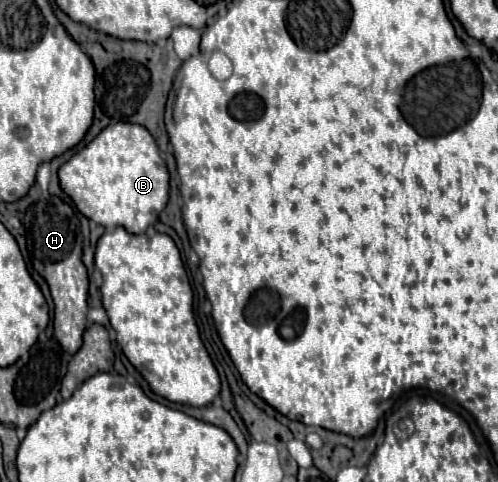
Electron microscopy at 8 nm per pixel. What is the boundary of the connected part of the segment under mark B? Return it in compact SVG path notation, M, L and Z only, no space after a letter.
M129 122L103 128L93 142L73 154L59 168L59 182L61 190L73 200L73 204L83 216L101 226L123 226L129 234L143 234L157 220L169 200L169 172L163 158L159 156L153 136L147 128Z

